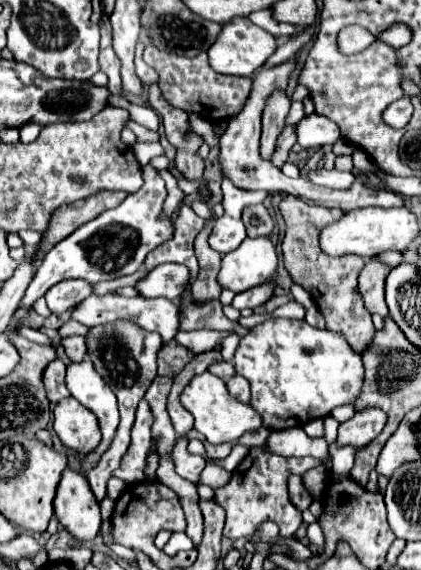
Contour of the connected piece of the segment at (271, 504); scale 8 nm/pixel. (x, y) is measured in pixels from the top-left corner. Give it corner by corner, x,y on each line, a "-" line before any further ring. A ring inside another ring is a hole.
265,445
251,447
249,455
239,463
239,467
233,471
231,481
215,491
217,503
227,511
225,529
223,535
227,539
241,539
241,537
253,537
257,533
259,525
265,521
273,521
279,527
281,537
293,537
299,529
301,511
295,509
295,505
289,501
287,495
287,477
293,473
305,473
307,469
319,467
323,461
317,461
315,457
281,457
275,453
269,453

